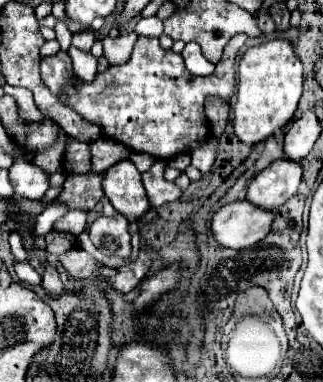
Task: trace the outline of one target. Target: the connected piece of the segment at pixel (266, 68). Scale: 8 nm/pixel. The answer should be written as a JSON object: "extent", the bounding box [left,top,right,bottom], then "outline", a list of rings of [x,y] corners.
{"extent":[234,40,302,146],"outline":[[[270,40],[266,44],[250,48],[240,60],[238,98],[234,106],[234,134],[240,142],[254,146],[270,138],[276,130],[284,128],[296,108],[302,94],[302,62],[296,58],[288,40]]]}

